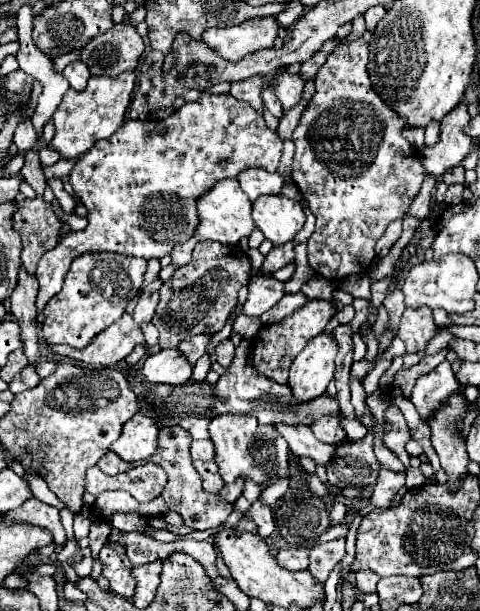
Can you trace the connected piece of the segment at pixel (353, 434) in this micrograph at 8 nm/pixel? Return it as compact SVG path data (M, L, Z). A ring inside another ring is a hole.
M341 418L341 426L346 432L348 438L353 440L362 440L367 434L367 429L357 419Z

